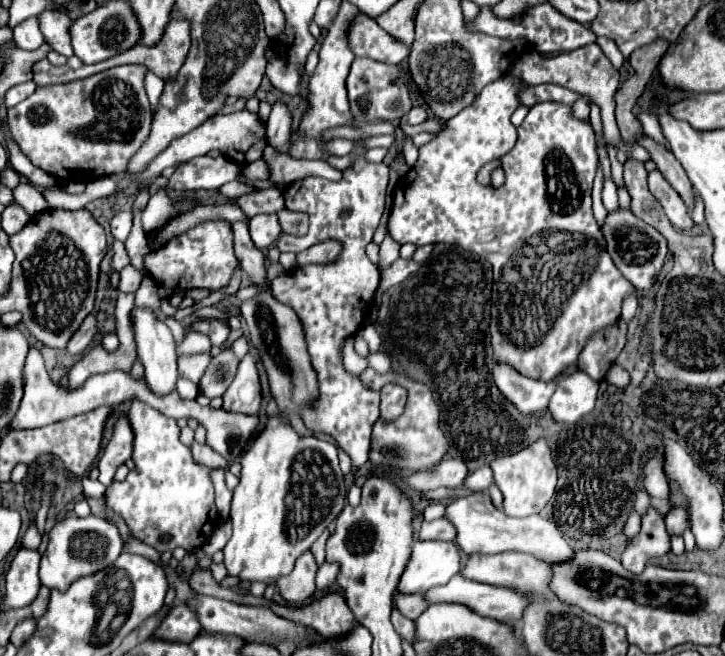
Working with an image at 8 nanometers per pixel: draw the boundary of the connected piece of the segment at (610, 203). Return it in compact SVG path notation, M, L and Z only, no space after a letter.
M603 178L603 204L609 212L615 212L619 208L619 200L617 200L617 186L613 184L613 180L609 178Z

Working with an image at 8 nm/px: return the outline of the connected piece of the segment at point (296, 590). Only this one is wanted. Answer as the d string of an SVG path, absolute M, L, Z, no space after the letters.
M305 550L297 558L291 574L281 576L277 580L277 586L279 586L283 600L289 602L289 604L307 602L315 592L315 574L317 574L315 556L313 556L311 550Z

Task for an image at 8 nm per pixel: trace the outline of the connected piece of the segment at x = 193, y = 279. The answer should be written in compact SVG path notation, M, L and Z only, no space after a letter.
M207 220L187 230L181 236L173 236L161 248L151 250L143 258L147 274L167 290L191 290L191 288L207 288L219 290L231 278L231 272L237 266L237 258L233 254L233 230L225 220Z

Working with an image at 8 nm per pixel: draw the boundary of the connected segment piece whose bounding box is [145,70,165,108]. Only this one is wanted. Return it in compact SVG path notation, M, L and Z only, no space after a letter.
M151 70L145 74L145 90L147 90L147 96L149 96L151 108L157 106L157 94L163 92L163 84L165 84L165 82L163 82L157 74L153 74Z

